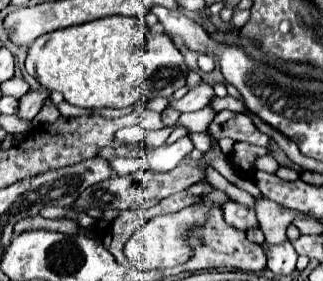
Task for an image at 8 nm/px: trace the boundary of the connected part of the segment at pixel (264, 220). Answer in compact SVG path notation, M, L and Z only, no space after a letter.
M255 196L255 212L257 212L257 220L259 220L259 228L265 234L265 240L271 244L279 244L281 240L287 240L285 230L287 226L293 222L293 218L303 216L295 210L283 210L279 204L269 202L263 196Z

